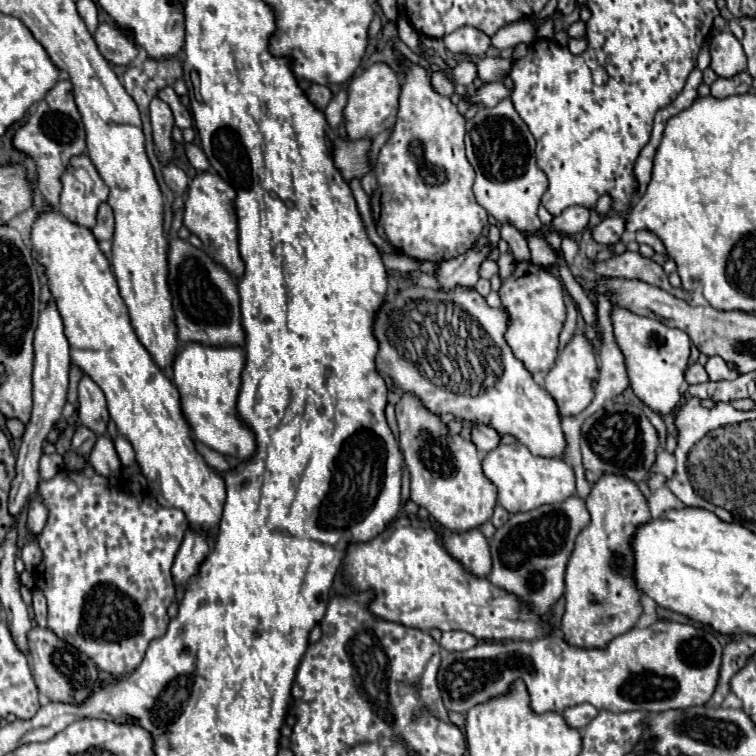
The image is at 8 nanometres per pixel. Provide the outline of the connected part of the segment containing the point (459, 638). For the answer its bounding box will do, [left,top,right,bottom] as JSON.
[440,632,478,650]

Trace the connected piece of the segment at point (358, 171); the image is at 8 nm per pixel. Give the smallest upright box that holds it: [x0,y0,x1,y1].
[334,138,370,182]

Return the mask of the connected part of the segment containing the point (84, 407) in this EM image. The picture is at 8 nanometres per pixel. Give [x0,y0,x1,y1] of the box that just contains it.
[78,374,108,436]

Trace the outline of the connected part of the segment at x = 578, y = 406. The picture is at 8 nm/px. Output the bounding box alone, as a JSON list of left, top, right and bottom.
[546,334,598,416]

